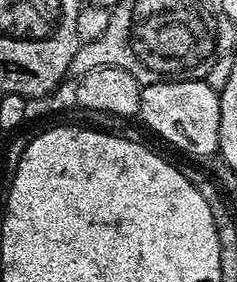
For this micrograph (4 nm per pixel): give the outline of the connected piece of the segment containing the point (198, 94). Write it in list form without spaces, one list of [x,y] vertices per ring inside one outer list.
[[[204,80],[149,82],[140,92],[139,117],[161,138],[184,154],[208,158],[218,151],[220,96]]]

